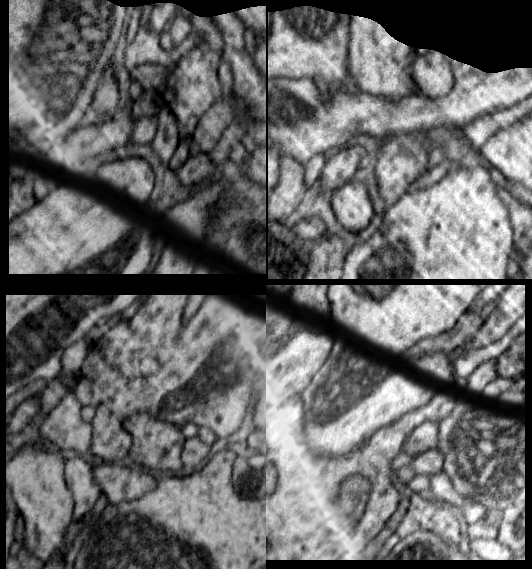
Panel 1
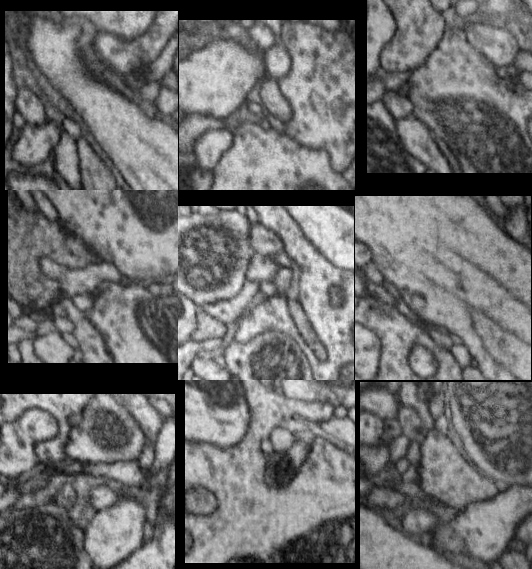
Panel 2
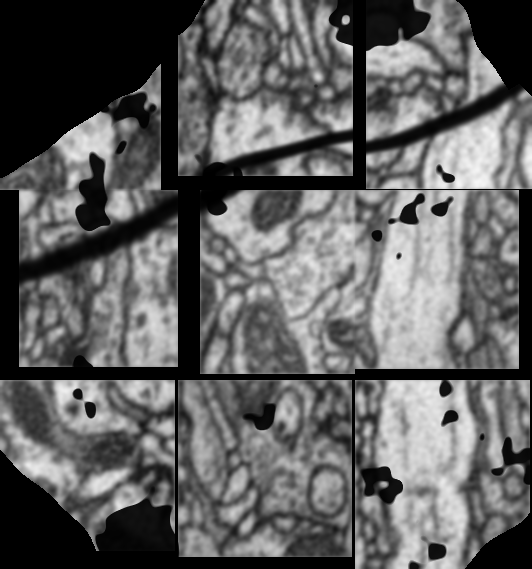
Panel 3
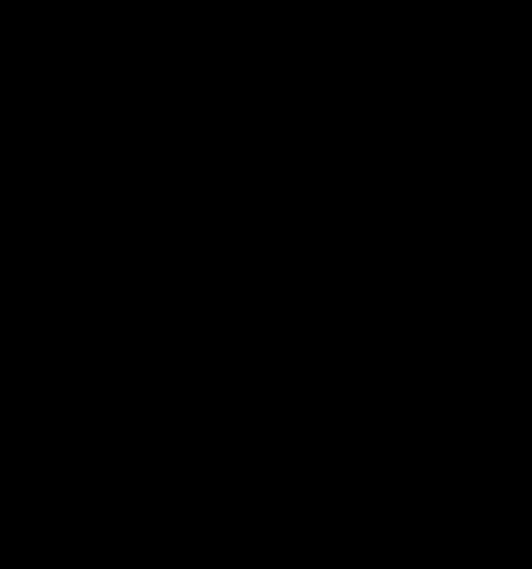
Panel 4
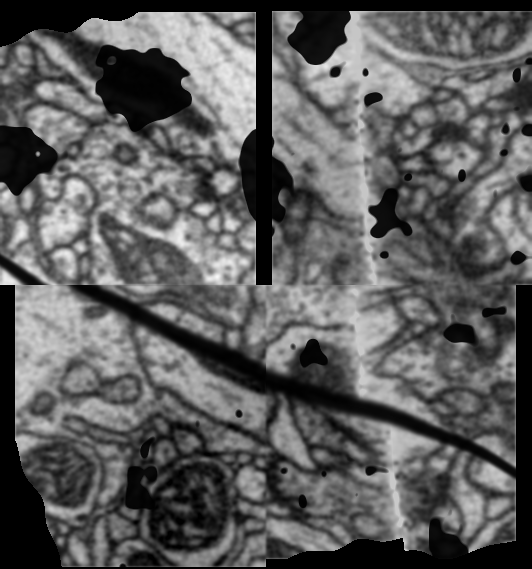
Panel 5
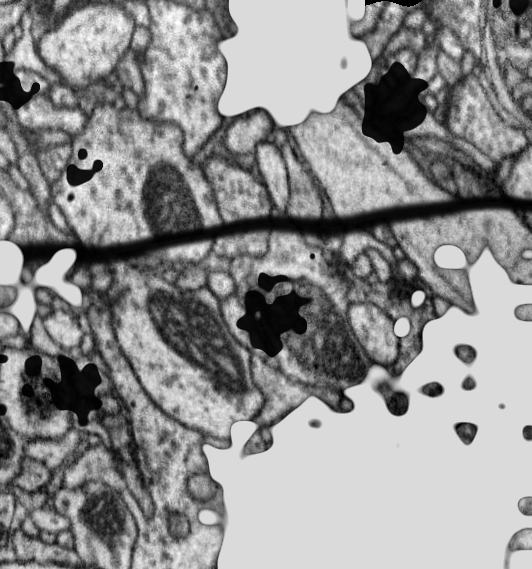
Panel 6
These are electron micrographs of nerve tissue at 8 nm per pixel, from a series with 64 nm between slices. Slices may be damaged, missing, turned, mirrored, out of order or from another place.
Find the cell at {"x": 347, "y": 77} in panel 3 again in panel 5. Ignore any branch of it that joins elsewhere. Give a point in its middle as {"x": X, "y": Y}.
{"x": 466, "y": 402}

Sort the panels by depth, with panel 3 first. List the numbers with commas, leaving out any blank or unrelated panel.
3, 6, 2, 5, 1

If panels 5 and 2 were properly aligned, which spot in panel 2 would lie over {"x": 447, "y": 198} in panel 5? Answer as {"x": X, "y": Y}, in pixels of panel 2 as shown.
{"x": 157, "y": 76}

